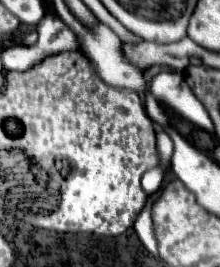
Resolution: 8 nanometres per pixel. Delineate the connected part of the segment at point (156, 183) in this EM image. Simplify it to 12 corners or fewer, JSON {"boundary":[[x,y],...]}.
{"boundary":[[160,168],[148,170],[142,176],[142,188],[146,194],[160,190]]}

